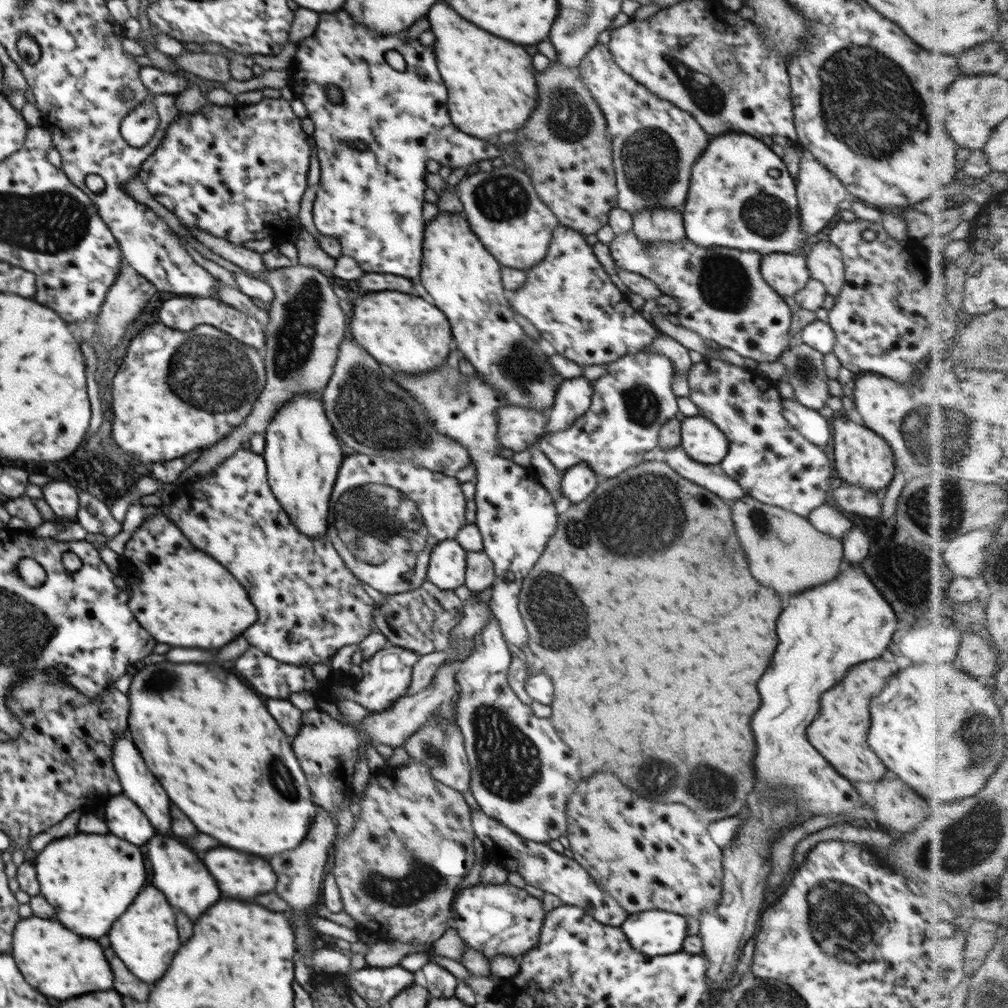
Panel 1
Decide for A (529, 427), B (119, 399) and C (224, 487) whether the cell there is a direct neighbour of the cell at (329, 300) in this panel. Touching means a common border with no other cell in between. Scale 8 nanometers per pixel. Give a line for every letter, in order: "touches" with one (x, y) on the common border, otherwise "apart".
A: apart
B: touches (249, 411)
C: touches (214, 468)

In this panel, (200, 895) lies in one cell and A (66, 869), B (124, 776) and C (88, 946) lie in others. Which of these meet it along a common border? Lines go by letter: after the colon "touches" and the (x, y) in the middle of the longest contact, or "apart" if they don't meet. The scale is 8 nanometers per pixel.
A: touches (148, 868)
B: touches (163, 834)
C: apart

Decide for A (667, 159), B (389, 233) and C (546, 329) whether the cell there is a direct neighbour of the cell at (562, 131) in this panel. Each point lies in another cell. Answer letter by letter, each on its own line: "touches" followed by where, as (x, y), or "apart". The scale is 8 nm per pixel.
A: touches (606, 131)
B: apart
C: touches (572, 229)

